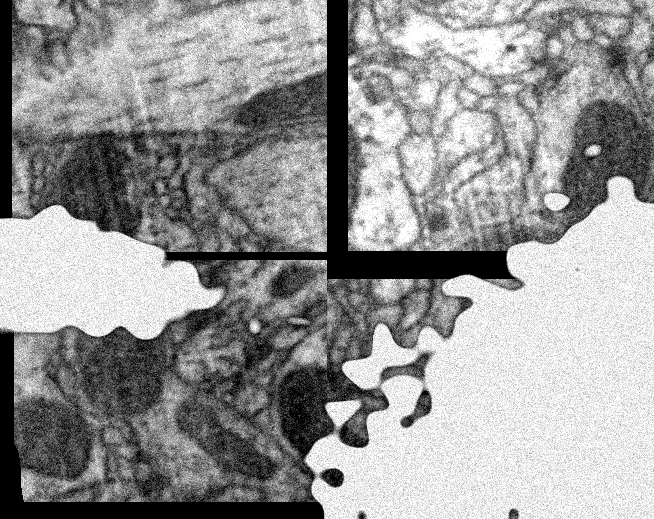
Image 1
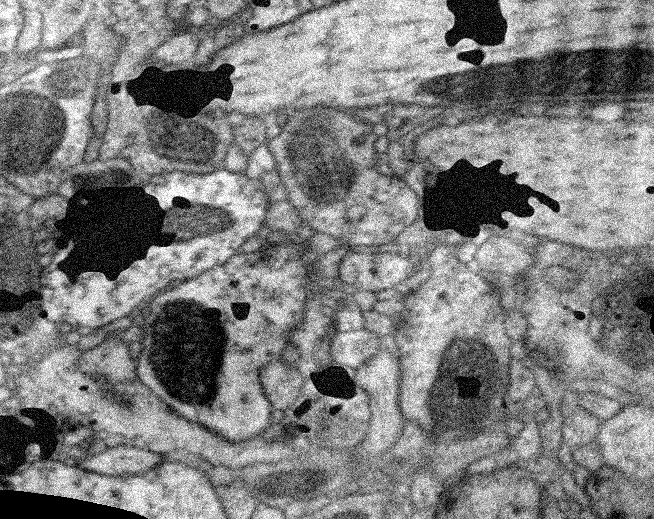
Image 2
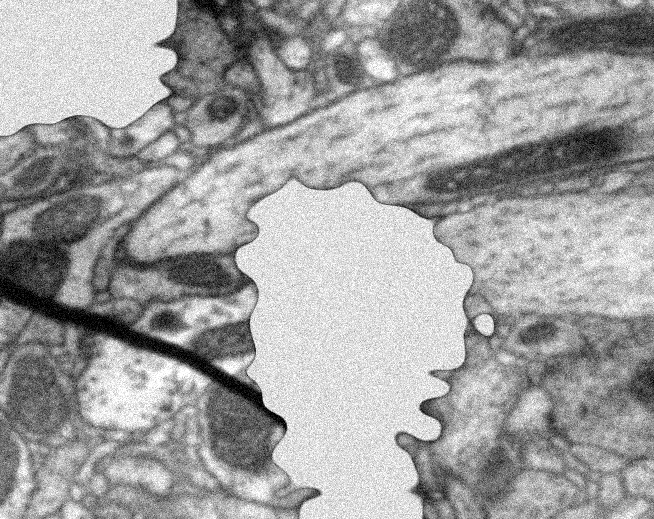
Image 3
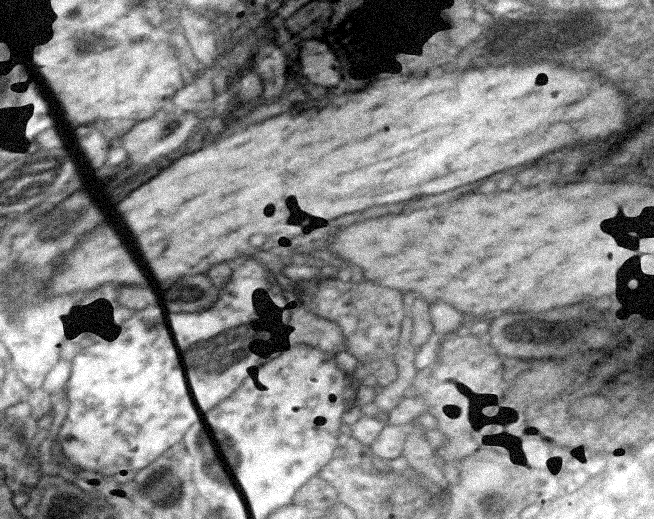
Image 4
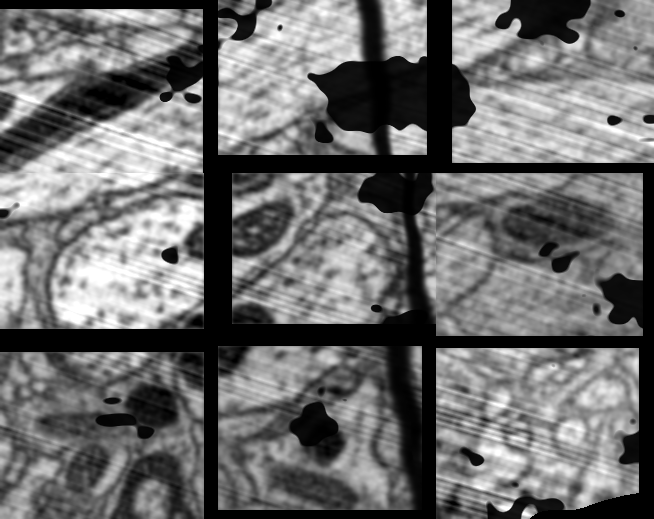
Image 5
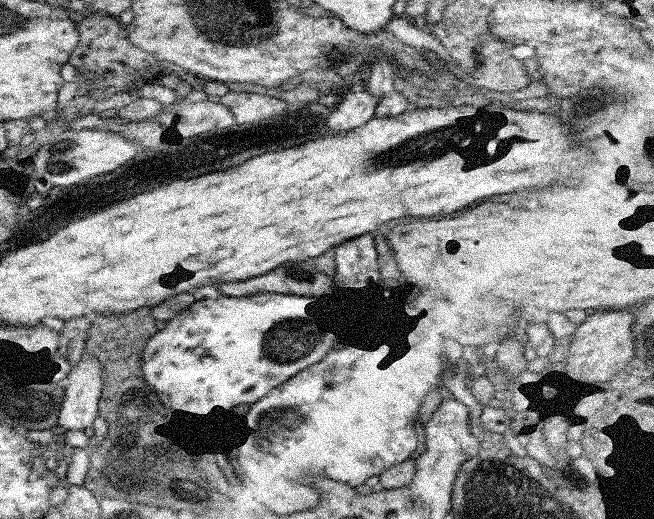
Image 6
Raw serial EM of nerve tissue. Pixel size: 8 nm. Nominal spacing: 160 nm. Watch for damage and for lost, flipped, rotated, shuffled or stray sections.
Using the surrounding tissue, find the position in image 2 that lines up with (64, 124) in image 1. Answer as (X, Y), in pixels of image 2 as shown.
(296, 70)

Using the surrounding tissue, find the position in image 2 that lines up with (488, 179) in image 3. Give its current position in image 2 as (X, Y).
(484, 96)

